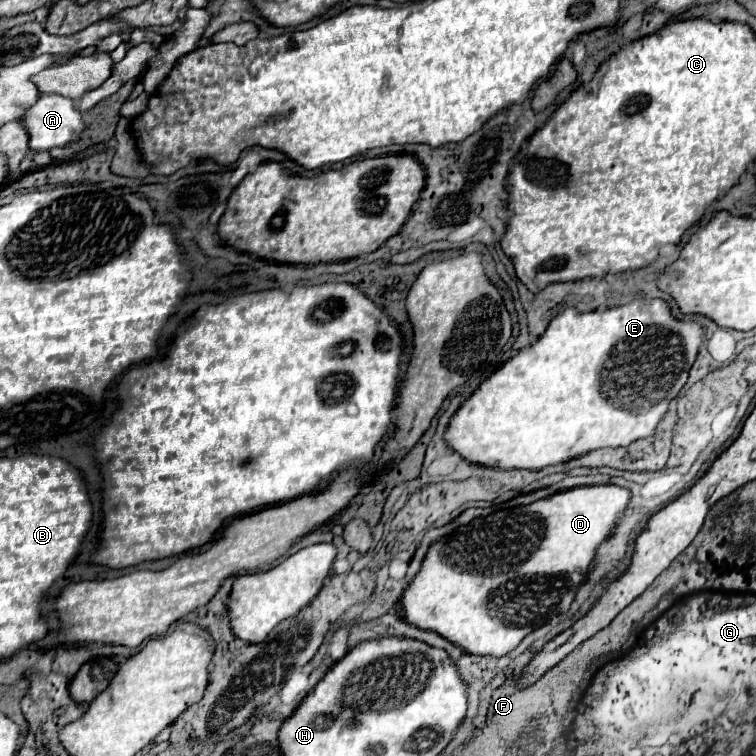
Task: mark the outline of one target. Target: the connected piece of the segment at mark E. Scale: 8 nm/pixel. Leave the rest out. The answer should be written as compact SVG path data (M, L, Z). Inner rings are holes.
M640 298L624 306L590 312L566 308L532 348L520 350L480 384L452 416L444 440L462 458L502 470L542 470L598 448L628 446L656 432L670 402L686 384L704 340L706 328L702 324L674 318L668 302L660 298Z

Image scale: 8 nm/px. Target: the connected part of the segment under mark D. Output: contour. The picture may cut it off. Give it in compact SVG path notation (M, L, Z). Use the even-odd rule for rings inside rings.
M614 484L578 486L528 506L476 518L430 546L420 572L408 584L398 608L410 624L438 632L466 652L500 658L512 652L524 636L570 608L594 566L598 546L612 536L628 504L628 488Z

